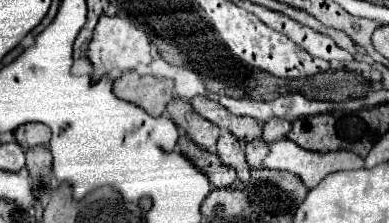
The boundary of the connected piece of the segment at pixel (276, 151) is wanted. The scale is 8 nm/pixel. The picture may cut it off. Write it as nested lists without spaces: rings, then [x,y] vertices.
[[[281,139],[277,143],[269,145],[269,155],[263,161],[265,169],[279,169],[279,171],[291,171],[301,177],[307,189],[313,189],[319,185],[319,181],[335,171],[343,169],[361,169],[363,159],[357,153],[349,151],[333,151],[333,153],[311,153],[303,147],[297,147],[297,143],[289,139]]]

